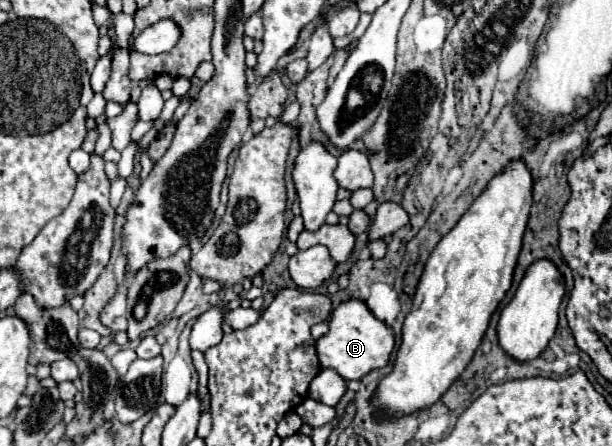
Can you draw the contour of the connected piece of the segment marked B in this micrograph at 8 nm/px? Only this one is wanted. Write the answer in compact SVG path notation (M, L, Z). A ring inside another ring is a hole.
M345 300L333 308L329 316L329 332L317 340L317 356L321 368L335 370L345 380L361 380L369 370L383 368L395 346L391 328L377 320L363 300Z

